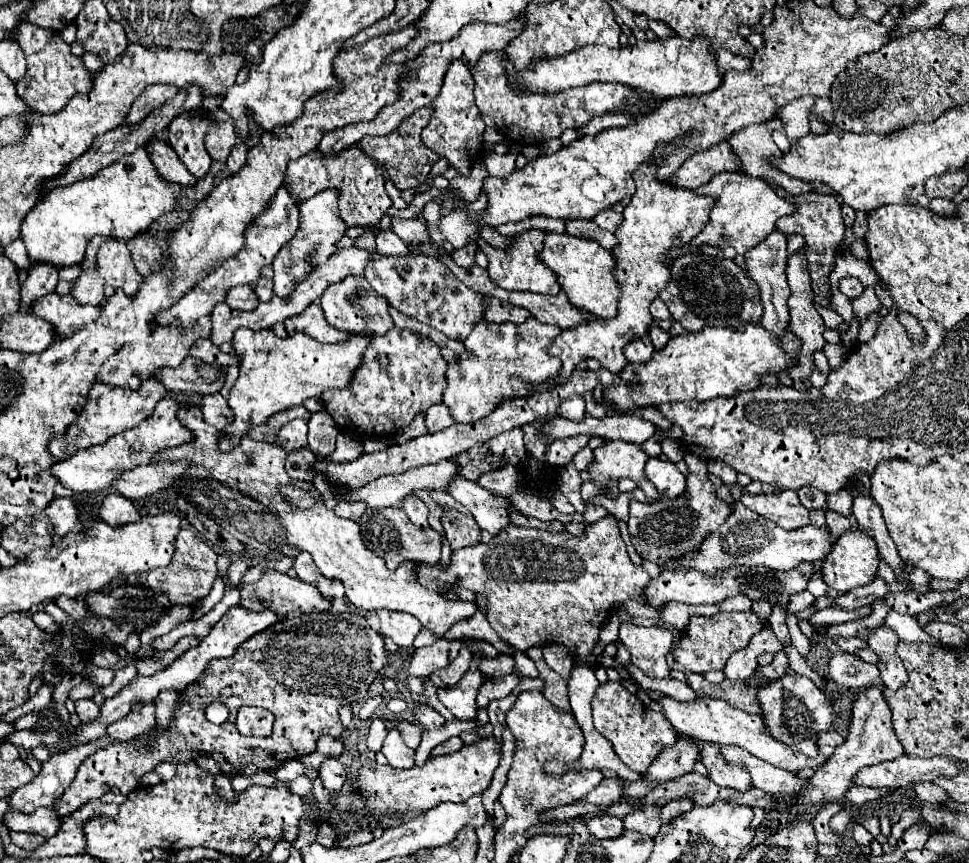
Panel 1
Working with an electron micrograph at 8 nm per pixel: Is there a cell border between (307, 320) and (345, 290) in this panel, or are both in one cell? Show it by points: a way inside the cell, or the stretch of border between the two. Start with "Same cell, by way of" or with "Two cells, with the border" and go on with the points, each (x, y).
Two cells, with the border (317, 302), (322, 308), (326, 321), (332, 327), (351, 334)

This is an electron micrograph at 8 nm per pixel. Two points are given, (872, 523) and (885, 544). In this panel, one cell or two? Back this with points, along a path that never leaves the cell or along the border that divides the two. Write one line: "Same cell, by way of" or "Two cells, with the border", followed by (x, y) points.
Same cell, by way of (879, 533)

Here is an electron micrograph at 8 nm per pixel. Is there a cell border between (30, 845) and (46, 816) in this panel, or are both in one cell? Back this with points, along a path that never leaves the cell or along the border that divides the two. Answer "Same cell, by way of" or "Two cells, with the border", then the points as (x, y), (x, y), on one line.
Two cells, with the border (12, 832), (15, 831), (37, 834), (37, 836), (40, 837), (42, 841)

